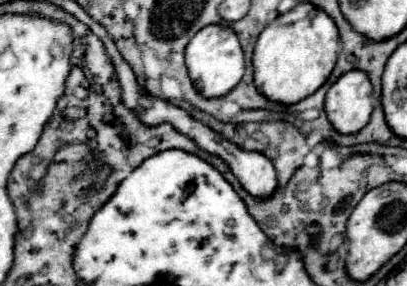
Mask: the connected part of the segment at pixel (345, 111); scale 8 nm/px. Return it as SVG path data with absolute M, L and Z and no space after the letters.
M347 71L337 79L325 97L325 111L339 133L361 131L371 117L373 85L365 71Z

